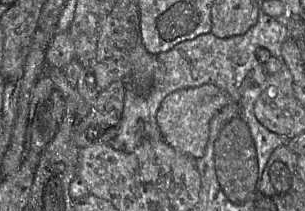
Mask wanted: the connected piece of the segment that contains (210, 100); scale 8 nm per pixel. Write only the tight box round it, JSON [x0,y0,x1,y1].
[157,84,230,158]

